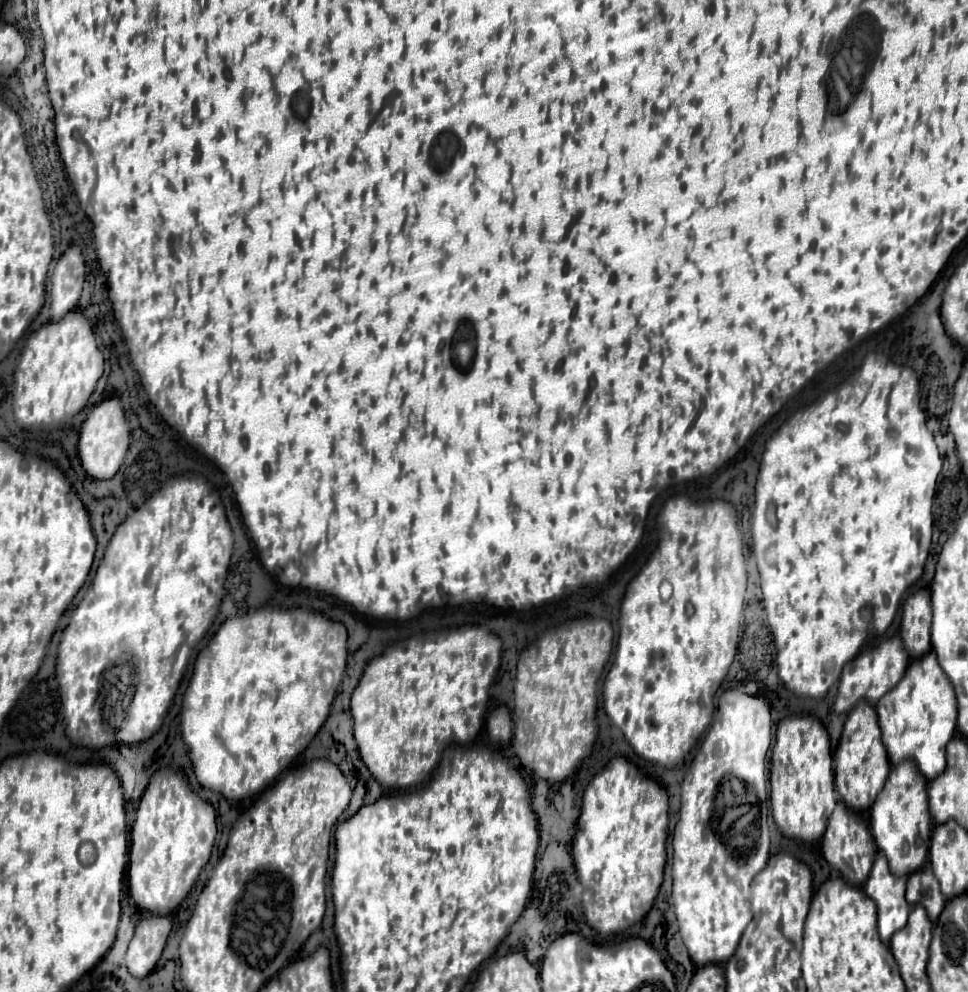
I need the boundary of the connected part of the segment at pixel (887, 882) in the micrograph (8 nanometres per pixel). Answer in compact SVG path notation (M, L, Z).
M877 853L865 883L865 893L877 905L877 929L883 943L889 943L893 933L907 925L909 903L905 901L905 883L905 877L897 877L889 871L885 855Z

